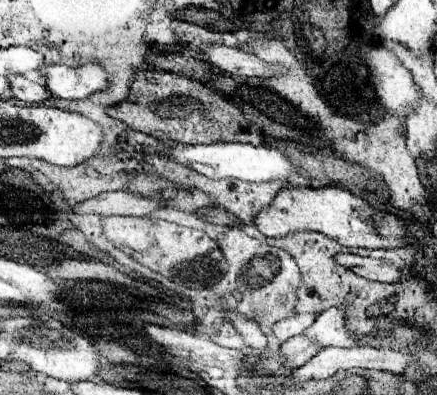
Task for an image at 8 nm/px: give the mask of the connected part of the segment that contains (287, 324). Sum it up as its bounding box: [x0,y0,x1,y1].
[272,313,316,343]

